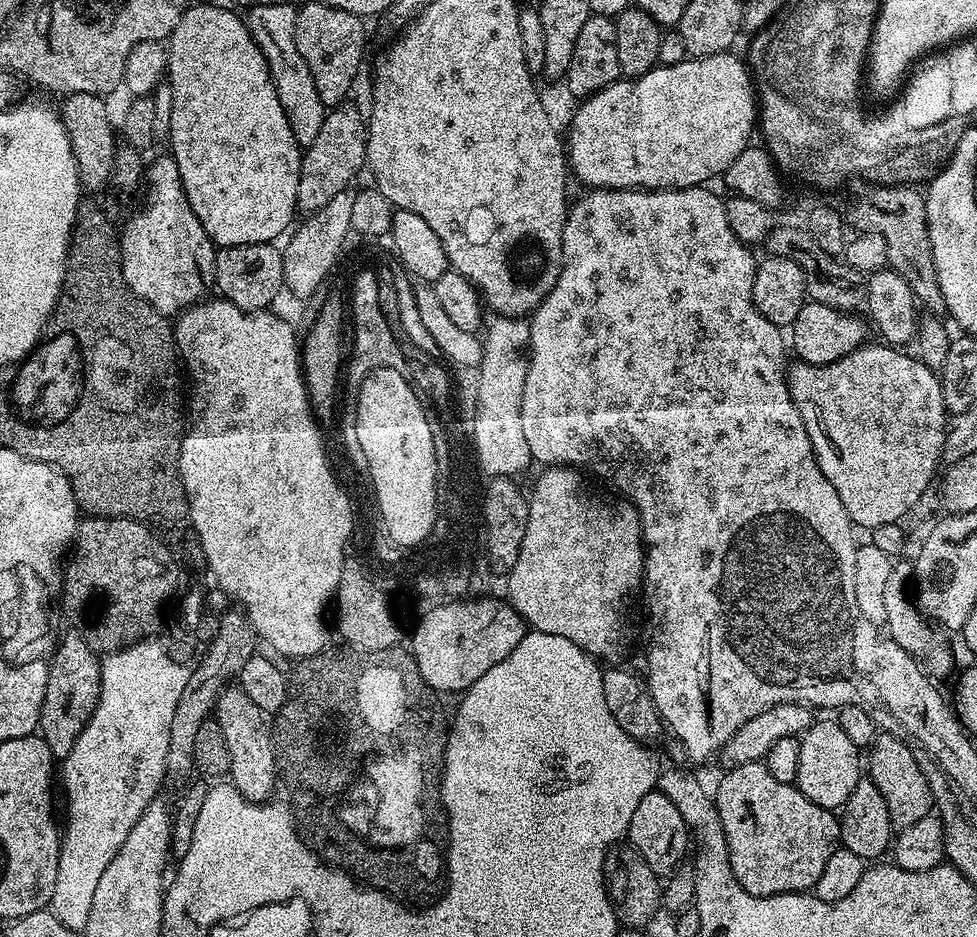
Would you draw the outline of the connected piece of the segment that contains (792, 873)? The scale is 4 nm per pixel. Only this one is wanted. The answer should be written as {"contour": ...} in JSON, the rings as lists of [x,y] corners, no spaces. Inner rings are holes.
{"contour":[[[767,763],[737,764],[727,771],[716,792],[714,788],[714,799],[718,818],[724,827],[734,878],[738,878],[743,888],[755,896],[777,896],[783,892],[815,889],[818,878],[822,878],[822,870],[826,870],[826,862],[830,862],[830,854],[834,854],[840,844],[837,813],[810,802],[810,798],[806,798],[806,794],[802,794],[795,784],[778,782],[778,778],[770,774]]]}

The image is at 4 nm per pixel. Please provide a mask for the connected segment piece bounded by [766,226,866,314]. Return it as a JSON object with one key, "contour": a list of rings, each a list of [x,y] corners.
{"contour":[[[773,227],[772,233],[766,241],[766,248],[771,255],[785,256],[798,262],[798,266],[802,266],[802,270],[808,277],[807,299],[811,303],[837,308],[839,312],[849,314],[865,307],[865,281],[862,279],[861,273],[855,272],[849,264],[844,263],[843,259],[831,256],[822,250],[803,227]]]}

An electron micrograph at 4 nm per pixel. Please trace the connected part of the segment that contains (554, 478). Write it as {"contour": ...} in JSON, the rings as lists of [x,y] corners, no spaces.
{"contour":[[[548,466],[536,480],[528,502],[526,538],[518,550],[518,562],[507,573],[506,599],[529,629],[570,638],[593,658],[612,656],[624,636],[624,603],[644,578],[646,545],[640,531],[640,515],[624,498],[607,500],[588,489],[585,473],[567,466]]]}

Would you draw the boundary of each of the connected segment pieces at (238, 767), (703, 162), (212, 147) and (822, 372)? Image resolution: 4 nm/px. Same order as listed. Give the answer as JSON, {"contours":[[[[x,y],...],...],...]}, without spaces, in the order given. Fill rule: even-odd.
{"contours":[[[[228,686],[216,700],[214,718],[222,730],[230,754],[227,775],[232,787],[248,800],[267,801],[278,787],[278,763],[273,760],[268,744],[271,730],[266,714],[254,704],[250,694],[246,694],[243,688]]],[[[731,51],[719,52],[713,56],[698,56],[678,62],[677,64],[665,64],[650,69],[645,76],[635,78],[621,78],[610,86],[594,93],[593,96],[579,101],[580,109],[572,116],[572,125],[566,132],[566,155],[570,165],[570,172],[585,184],[588,190],[594,188],[695,188],[707,185],[708,180],[723,177],[724,171],[742,154],[744,148],[749,147],[752,136],[752,128],[758,124],[758,101],[754,91],[754,81],[750,75],[750,69],[743,59],[732,56]]],[[[196,4],[193,8],[192,5],[185,7],[180,21],[174,26],[166,51],[168,53],[166,80],[172,85],[170,134],[167,137],[172,143],[170,154],[178,162],[178,174],[182,174],[182,186],[186,190],[186,198],[194,214],[198,214],[198,222],[202,222],[202,230],[206,230],[212,243],[220,248],[279,241],[279,236],[283,237],[293,227],[292,215],[297,215],[298,212],[296,195],[298,194],[302,146],[294,138],[294,130],[290,130],[288,115],[282,110],[282,102],[278,102],[278,90],[272,85],[268,63],[260,47],[252,40],[245,17],[235,16],[230,9],[219,8],[216,4]]],[[[871,342],[865,343],[863,346],[859,348],[855,348],[850,354],[846,354],[842,358],[838,358],[834,362],[830,362],[829,364],[806,364],[803,362],[796,362],[796,365],[789,367],[787,369],[788,374],[788,393],[790,394],[790,398],[794,402],[794,406],[798,408],[798,414],[802,418],[802,422],[806,426],[806,434],[810,434],[810,442],[812,443],[812,449],[814,450],[814,454],[816,455],[816,461],[818,462],[818,466],[822,470],[822,474],[826,477],[826,479],[830,482],[830,486],[834,486],[834,490],[838,490],[838,498],[842,498],[842,506],[846,506],[846,514],[850,519],[852,519],[853,525],[859,526],[860,524],[865,530],[871,530],[877,528],[878,526],[886,526],[887,524],[895,524],[897,522],[903,521],[903,516],[907,514],[908,511],[911,510],[912,507],[916,508],[919,500],[926,491],[930,488],[929,484],[932,478],[936,474],[936,467],[941,467],[941,456],[943,454],[943,443],[946,442],[947,432],[949,430],[950,423],[950,413],[948,408],[944,404],[944,387],[940,385],[939,375],[933,369],[928,368],[922,363],[920,359],[918,359],[915,355],[909,354],[907,356],[906,351],[901,350],[896,346],[889,346],[884,342],[877,342],[878,344],[871,344]]]]}

